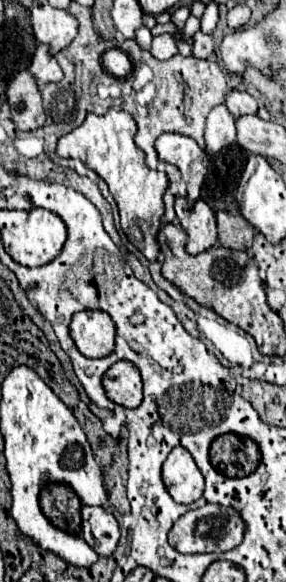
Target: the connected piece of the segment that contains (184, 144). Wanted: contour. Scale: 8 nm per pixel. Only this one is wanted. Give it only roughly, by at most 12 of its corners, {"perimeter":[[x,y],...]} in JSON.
{"perimeter":[[163,133],[155,149],[179,167],[187,199],[197,201],[209,165],[195,139]]}

